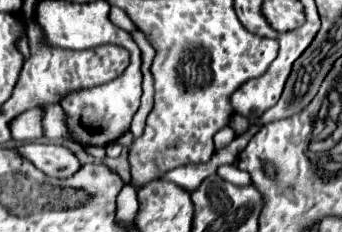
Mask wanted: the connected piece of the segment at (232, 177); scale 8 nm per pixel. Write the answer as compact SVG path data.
M220 166L216 174L218 174L220 178L224 178L226 182L234 184L234 186L248 186L248 184L252 182L252 180L250 180L250 174L238 170L236 166Z

